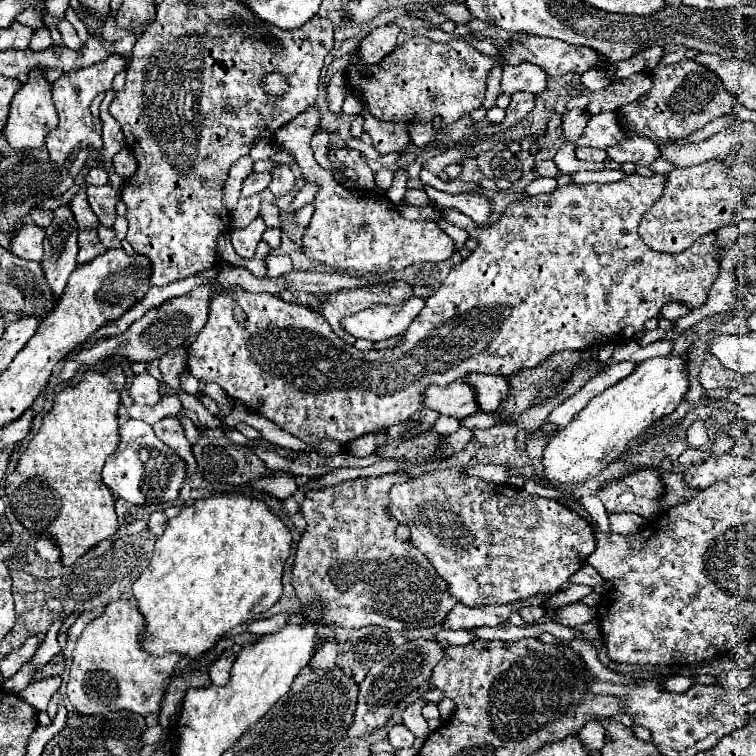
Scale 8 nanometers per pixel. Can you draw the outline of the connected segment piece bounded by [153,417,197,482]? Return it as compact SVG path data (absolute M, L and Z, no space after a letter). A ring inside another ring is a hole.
M167 417L163 419L163 422L153 424L153 430L155 430L157 438L159 438L163 444L171 446L171 448L187 462L187 478L185 478L185 482L187 482L197 464L195 464L195 458L193 458L191 444L189 444L187 438L185 438L185 430L183 430L181 422L179 422L177 418Z

